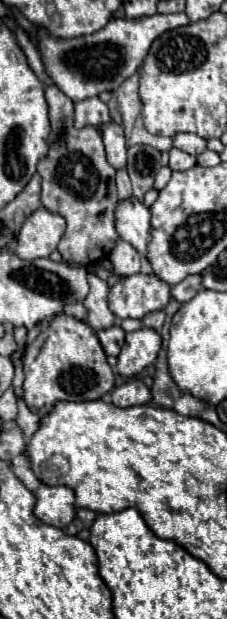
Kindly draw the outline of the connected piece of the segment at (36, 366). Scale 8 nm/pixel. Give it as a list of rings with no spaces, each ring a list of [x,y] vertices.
[[[64,312],[56,314],[46,330],[26,346],[24,376],[24,400],[38,416],[48,414],[56,400],[96,400],[114,388],[114,374],[96,332],[86,322]]]

